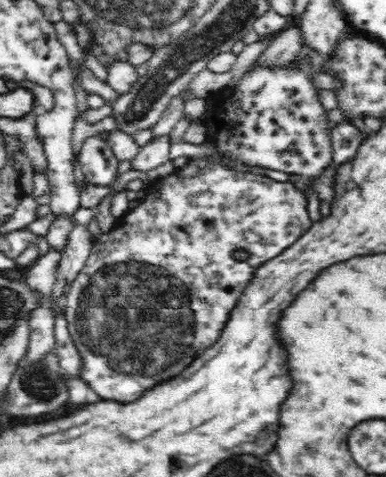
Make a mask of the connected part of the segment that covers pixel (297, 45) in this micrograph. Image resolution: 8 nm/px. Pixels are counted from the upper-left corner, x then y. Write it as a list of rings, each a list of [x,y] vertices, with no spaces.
[[[292,24],[287,29],[279,32],[274,37],[269,38],[267,46],[263,52],[258,56],[259,62],[265,63],[265,65],[285,65],[287,62],[293,62],[293,58],[305,49],[303,37],[298,26]]]

